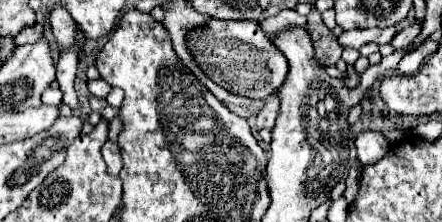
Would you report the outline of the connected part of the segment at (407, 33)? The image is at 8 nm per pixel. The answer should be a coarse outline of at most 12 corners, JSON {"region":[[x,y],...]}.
{"region":[[421,21],[401,29],[393,37],[393,47],[407,47],[423,29]]}

